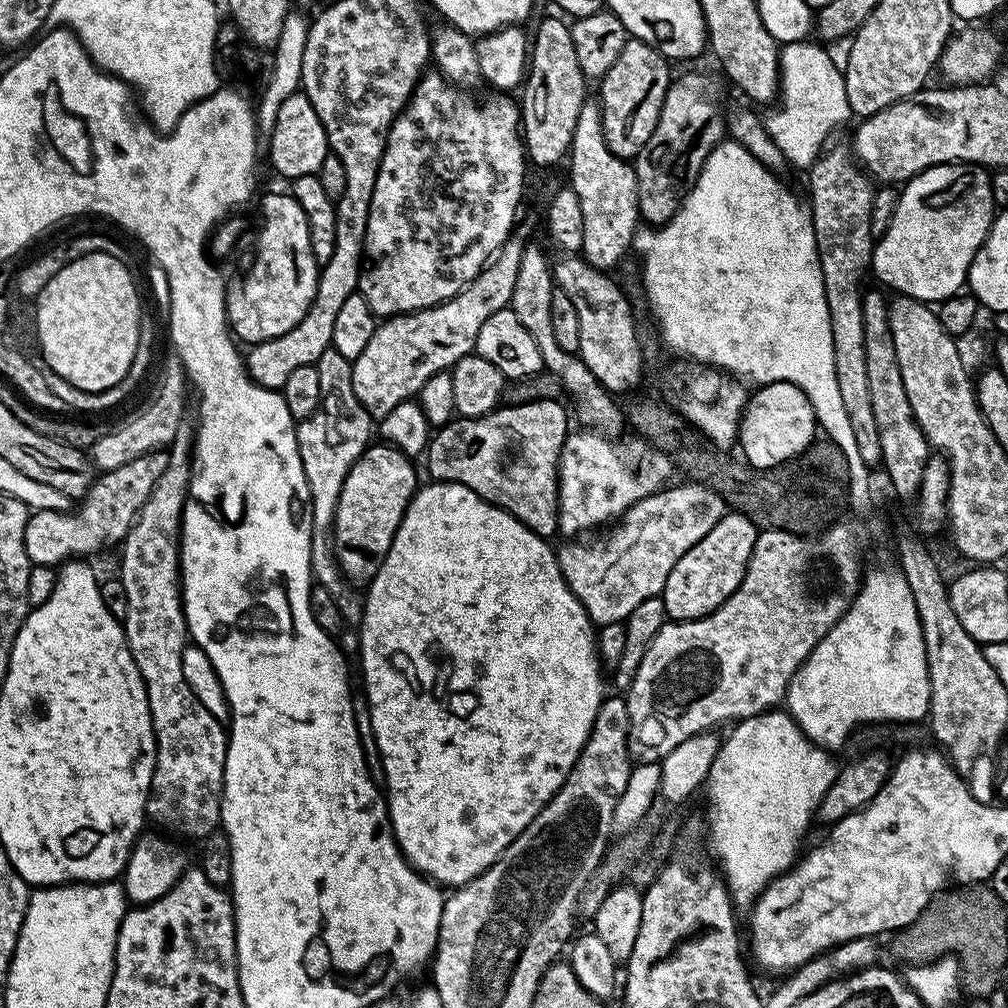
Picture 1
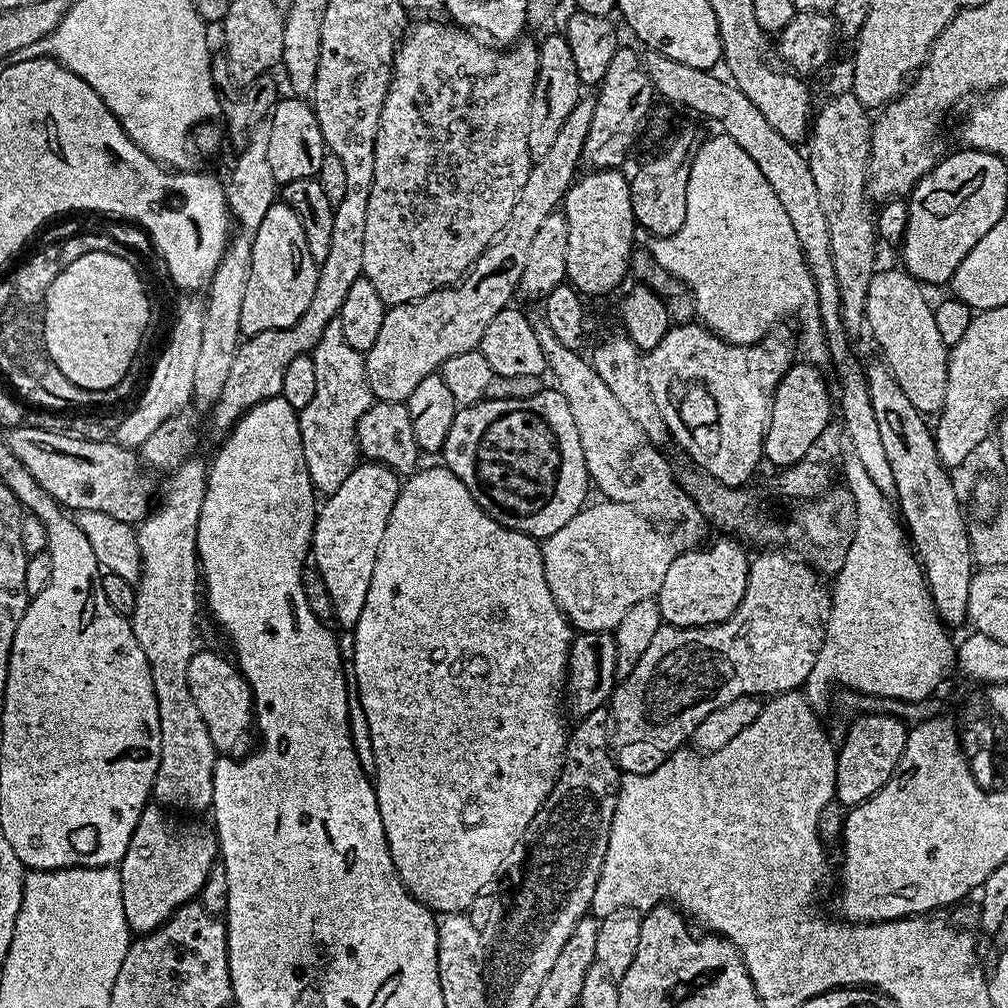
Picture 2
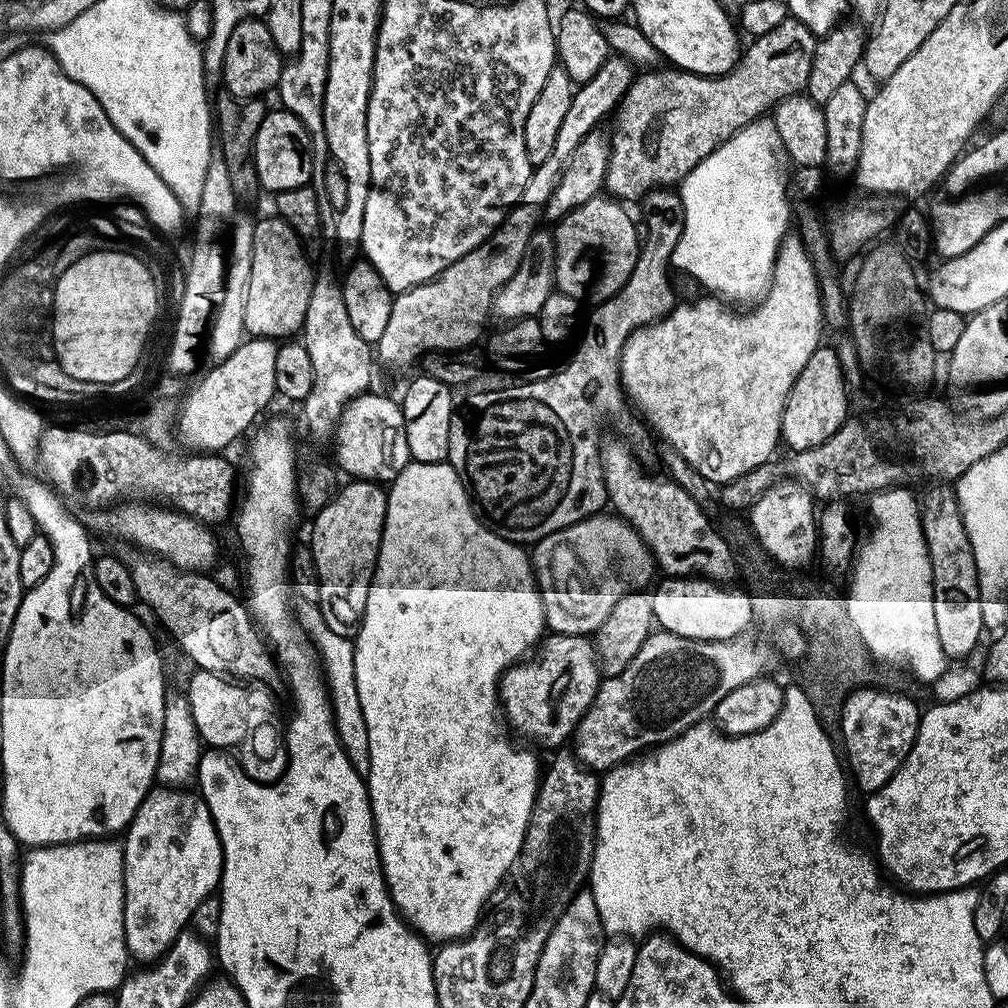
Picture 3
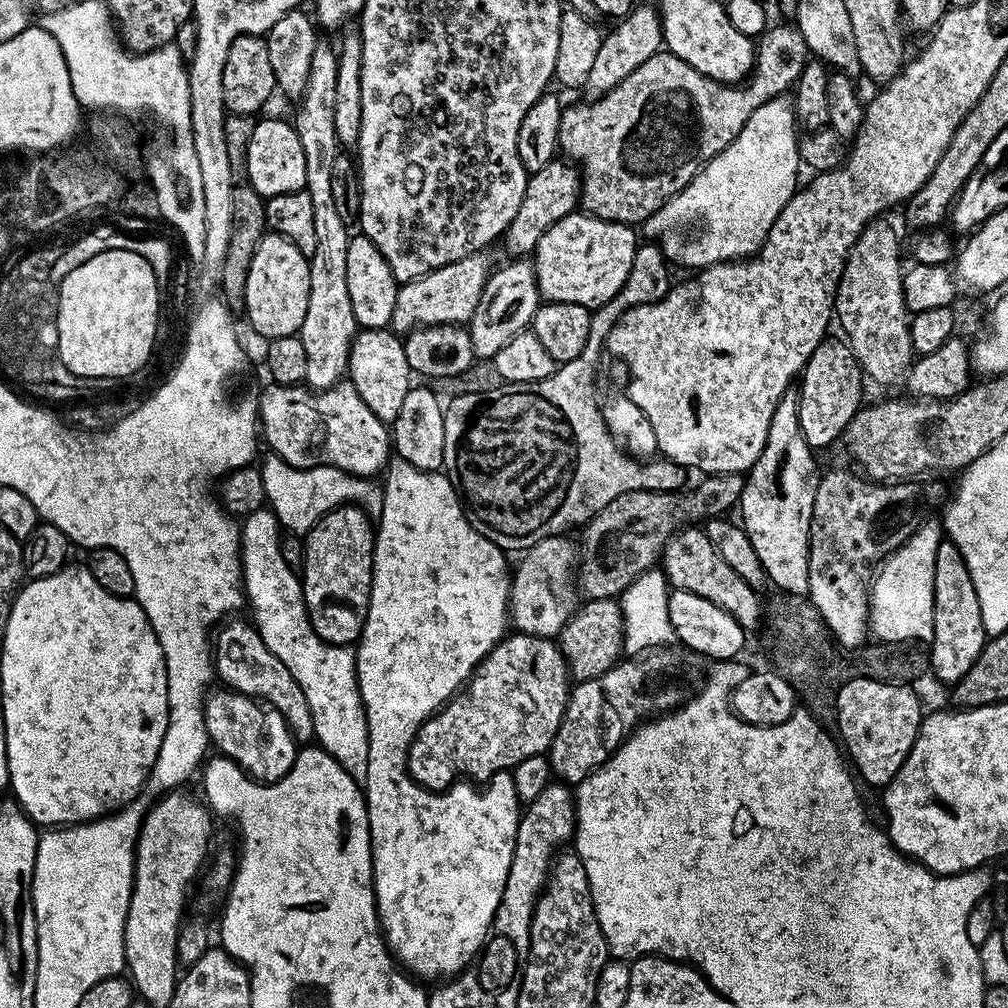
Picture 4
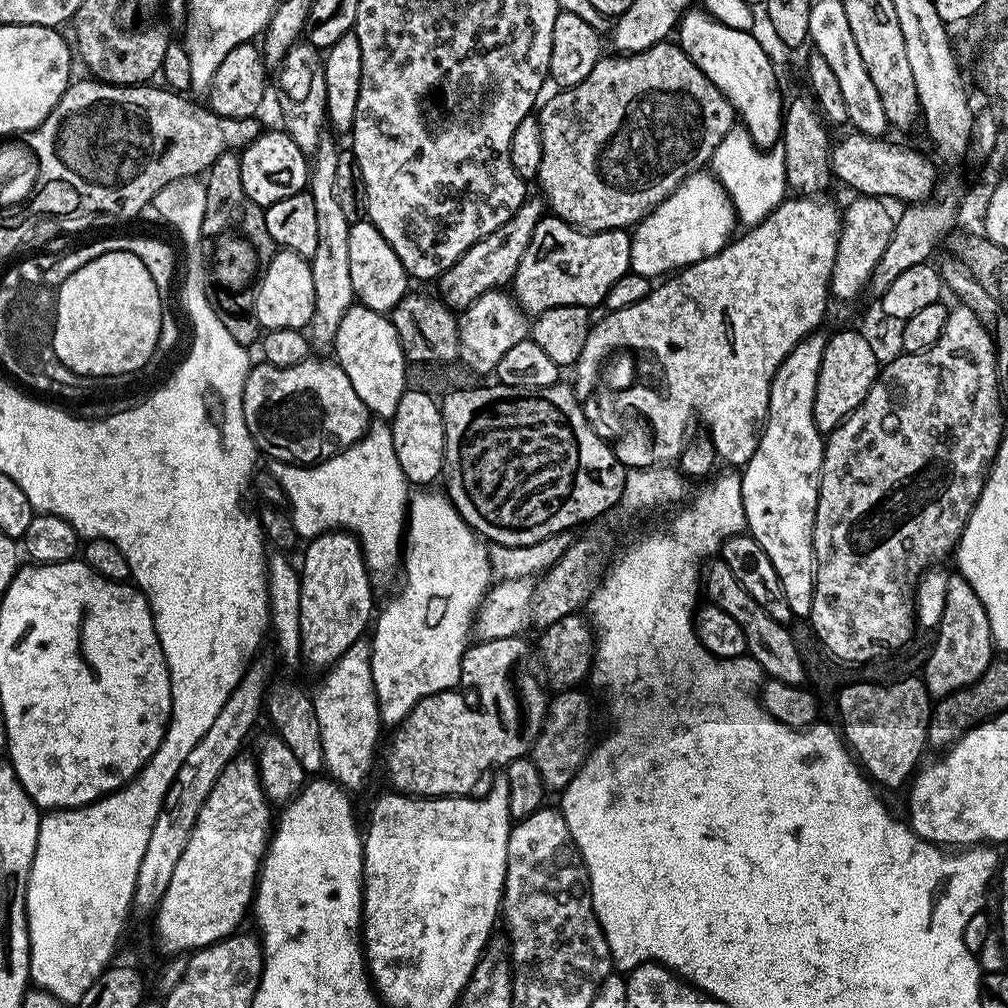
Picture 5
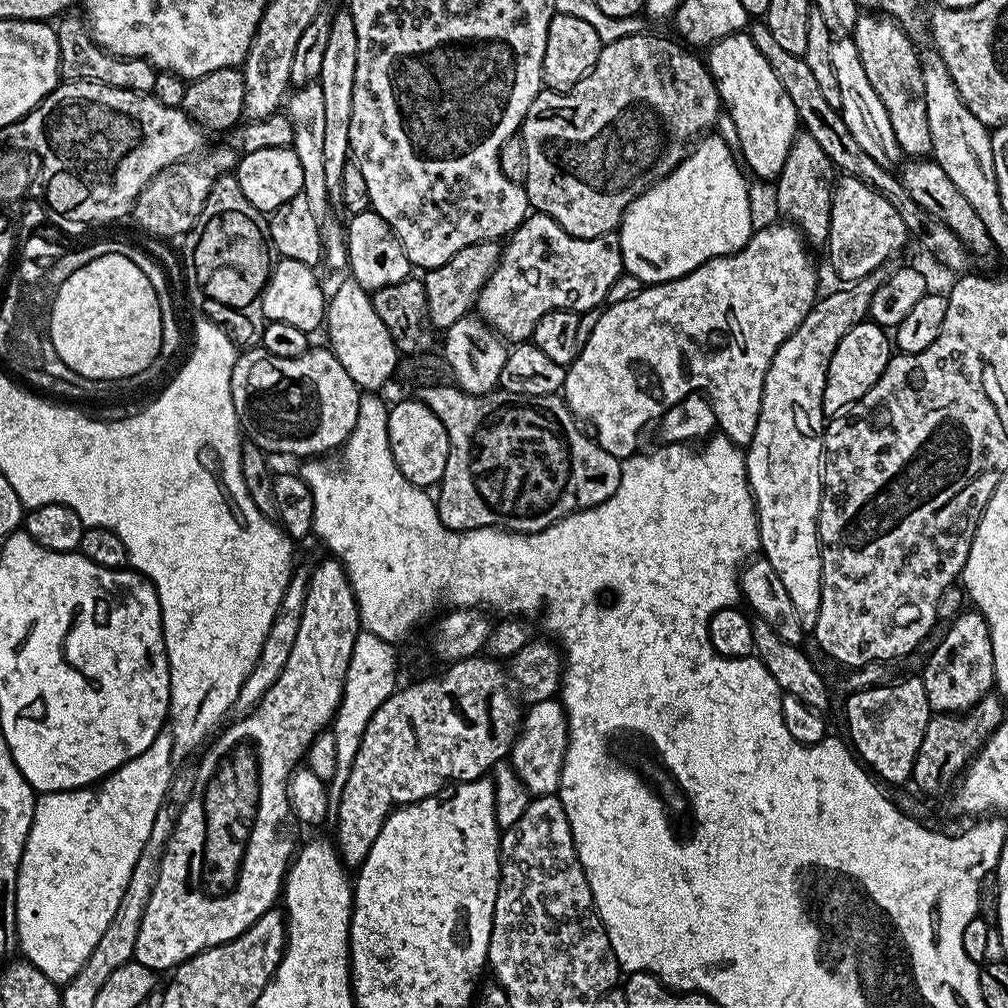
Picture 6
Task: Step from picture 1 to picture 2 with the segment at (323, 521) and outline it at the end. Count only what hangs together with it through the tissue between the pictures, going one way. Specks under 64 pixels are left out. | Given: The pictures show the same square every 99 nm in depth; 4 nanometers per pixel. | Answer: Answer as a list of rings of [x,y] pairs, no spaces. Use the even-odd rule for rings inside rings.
[[[339,319],[332,320],[322,330],[322,336],[318,338],[310,355],[318,386],[314,389],[314,398],[310,398],[310,406],[301,408],[298,412],[302,450],[313,489],[317,493],[327,494],[338,490],[338,486],[342,486],[342,482],[346,482],[346,478],[350,478],[356,468],[356,427],[362,414],[366,414],[366,410],[372,407],[374,397],[368,389],[365,353],[354,350],[354,346],[346,342]]]

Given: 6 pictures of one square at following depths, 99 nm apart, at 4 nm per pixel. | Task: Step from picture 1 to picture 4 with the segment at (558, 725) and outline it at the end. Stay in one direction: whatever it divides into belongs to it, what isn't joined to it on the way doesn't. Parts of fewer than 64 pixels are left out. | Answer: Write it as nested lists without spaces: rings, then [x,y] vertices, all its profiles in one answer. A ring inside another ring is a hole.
[[[396,458],[387,465],[384,478],[385,480],[382,480],[384,505],[380,507],[378,513],[380,524],[378,520],[374,528],[376,549],[372,552],[372,589],[368,599],[368,616],[364,619],[364,629],[360,631],[359,641],[354,648],[357,684],[360,687],[362,706],[365,708],[366,722],[369,726],[369,762],[362,791],[368,805],[368,829],[372,835],[372,881],[376,895],[376,913],[380,919],[380,931],[384,941],[388,943],[388,950],[396,957],[401,969],[407,970],[421,981],[440,982],[463,972],[480,955],[484,941],[488,939],[488,933],[492,930],[492,920],[496,917],[496,911],[504,893],[510,862],[514,854],[516,835],[522,815],[522,802],[514,790],[512,773],[508,770],[497,772],[491,780],[487,781],[485,788],[488,789],[485,792],[479,792],[476,789],[479,787],[468,782],[457,782],[451,788],[443,790],[421,788],[408,773],[408,747],[416,739],[416,731],[463,689],[475,673],[476,667],[487,658],[494,645],[504,639],[506,629],[510,624],[508,601],[512,582],[510,564],[508,568],[507,560],[509,557],[505,549],[499,548],[494,542],[478,534],[478,530],[474,530],[455,486],[449,482],[443,471],[423,472],[410,466],[410,462]]]

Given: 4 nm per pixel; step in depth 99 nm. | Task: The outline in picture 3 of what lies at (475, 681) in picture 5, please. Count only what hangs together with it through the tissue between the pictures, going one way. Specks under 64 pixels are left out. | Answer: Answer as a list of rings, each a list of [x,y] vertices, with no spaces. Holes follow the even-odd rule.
[[[545,635],[531,655],[513,664],[501,676],[498,695],[503,719],[529,745],[556,748],[567,740],[569,743],[580,719],[594,702],[601,679],[596,645],[588,636]]]

